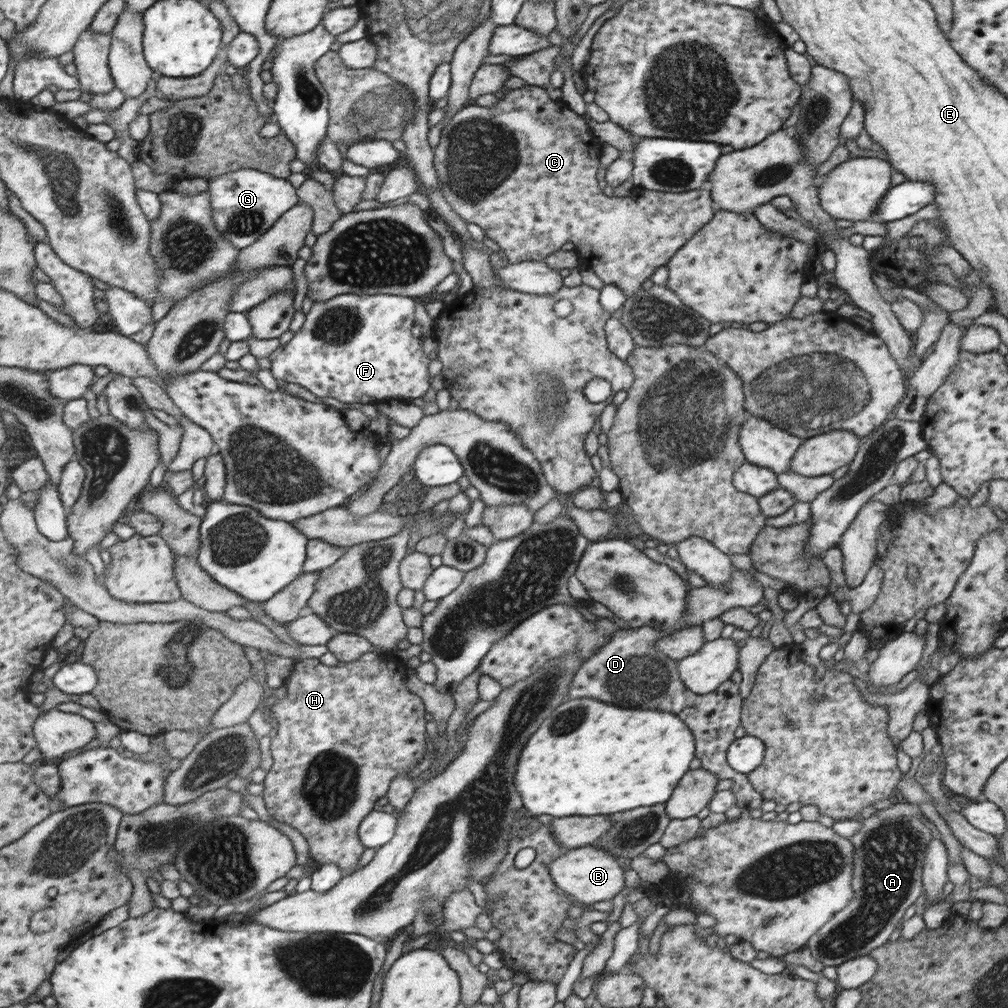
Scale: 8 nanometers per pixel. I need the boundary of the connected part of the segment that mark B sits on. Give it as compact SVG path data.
M589 845L569 849L553 860L549 866L551 880L563 890L565 894L573 896L580 904L598 903L613 898L623 888L623 870L617 864L617 858L611 857L609 852Z

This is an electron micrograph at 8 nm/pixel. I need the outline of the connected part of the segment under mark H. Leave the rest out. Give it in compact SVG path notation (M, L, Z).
M367 652L366 655L359 656L359 660L343 663L339 662L335 666L326 666L321 664L317 658L303 659L294 663L294 668L284 682L286 695L283 699L277 700L270 708L270 713L276 719L273 732L271 734L271 754L273 765L267 772L263 781L264 790L262 798L269 814L277 821L281 821L301 832L309 845L310 857L320 865L337 863L341 870L348 868L352 872L359 869L359 858L365 850L362 842L359 840L359 824L373 810L373 804L377 798L381 798L387 792L387 786L390 786L391 780L395 776L407 772L415 764L419 764L425 756L427 742L425 742L425 708L419 702L417 696L409 694L403 686L403 676L407 666L404 662L398 660L393 653L384 655Z

